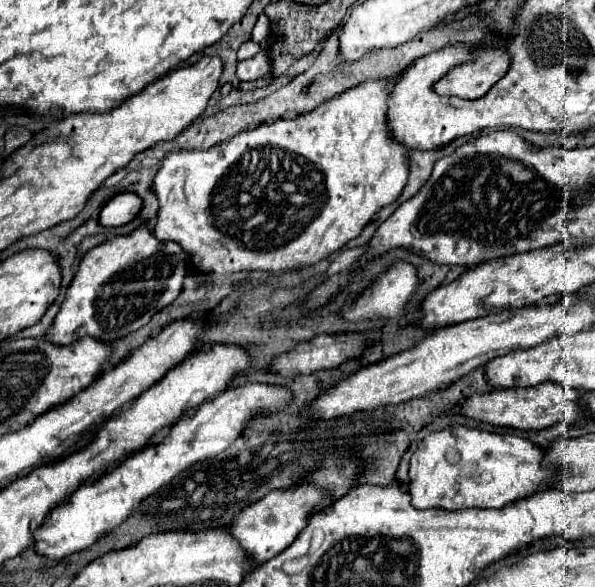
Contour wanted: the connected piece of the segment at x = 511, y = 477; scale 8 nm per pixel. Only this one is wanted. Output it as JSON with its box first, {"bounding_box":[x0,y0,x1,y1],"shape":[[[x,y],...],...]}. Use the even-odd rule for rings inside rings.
{"bounding_box":[410,424,550,510],"shape":[[[462,424],[448,426],[438,432],[426,434],[426,438],[418,444],[412,460],[410,460],[410,496],[414,508],[444,508],[444,510],[460,510],[460,508],[502,508],[512,500],[520,500],[524,496],[532,496],[544,486],[550,478],[550,470],[540,466],[542,450],[532,442],[518,438],[514,434],[500,434],[480,428],[470,428]]]}

